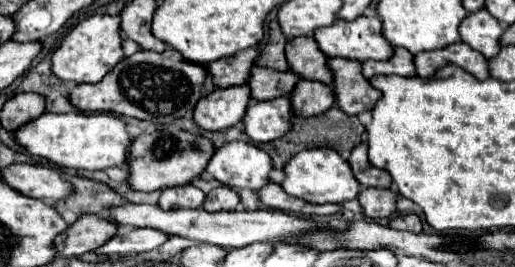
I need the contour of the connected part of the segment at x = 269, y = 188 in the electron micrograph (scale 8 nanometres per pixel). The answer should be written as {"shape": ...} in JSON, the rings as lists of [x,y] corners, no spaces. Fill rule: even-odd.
{"shape":[[[267,183],[265,187],[261,187],[257,191],[259,195],[259,201],[269,207],[269,209],[279,209],[279,211],[285,211],[285,213],[305,213],[305,215],[331,215],[331,213],[337,213],[341,207],[339,205],[311,205],[311,203],[305,203],[301,199],[293,199],[289,195],[285,195],[285,191],[275,185],[275,183]]]}

